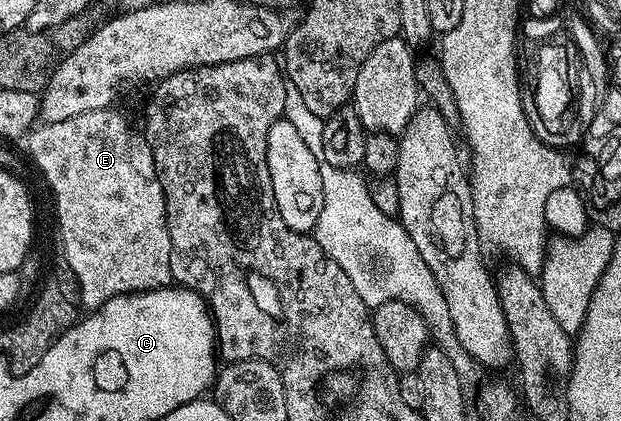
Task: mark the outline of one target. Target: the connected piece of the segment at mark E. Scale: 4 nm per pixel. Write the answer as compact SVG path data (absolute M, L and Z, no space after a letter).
M116 108L94 110L93 112L81 112L81 116L69 116L69 120L57 120L56 122L43 122L36 125L26 135L27 150L35 161L37 169L43 173L51 194L55 197L55 218L59 221L59 238L63 241L61 256L70 268L73 268L73 276L77 276L80 285L80 300L88 311L99 309L109 300L113 300L122 294L140 294L143 290L160 290L163 286L172 285L171 269L169 268L169 256L171 245L169 244L169 232L167 231L167 213L165 212L165 196L161 188L161 180L155 171L153 152L146 137L138 129L131 127L131 122Z

